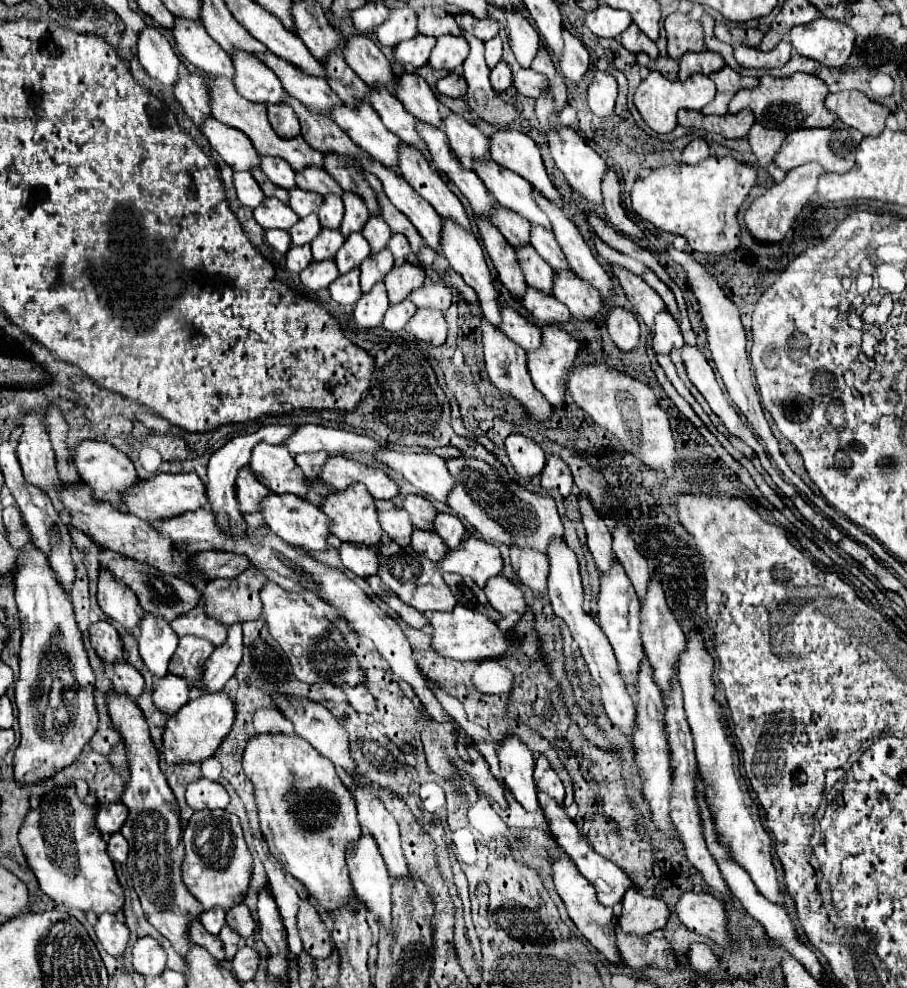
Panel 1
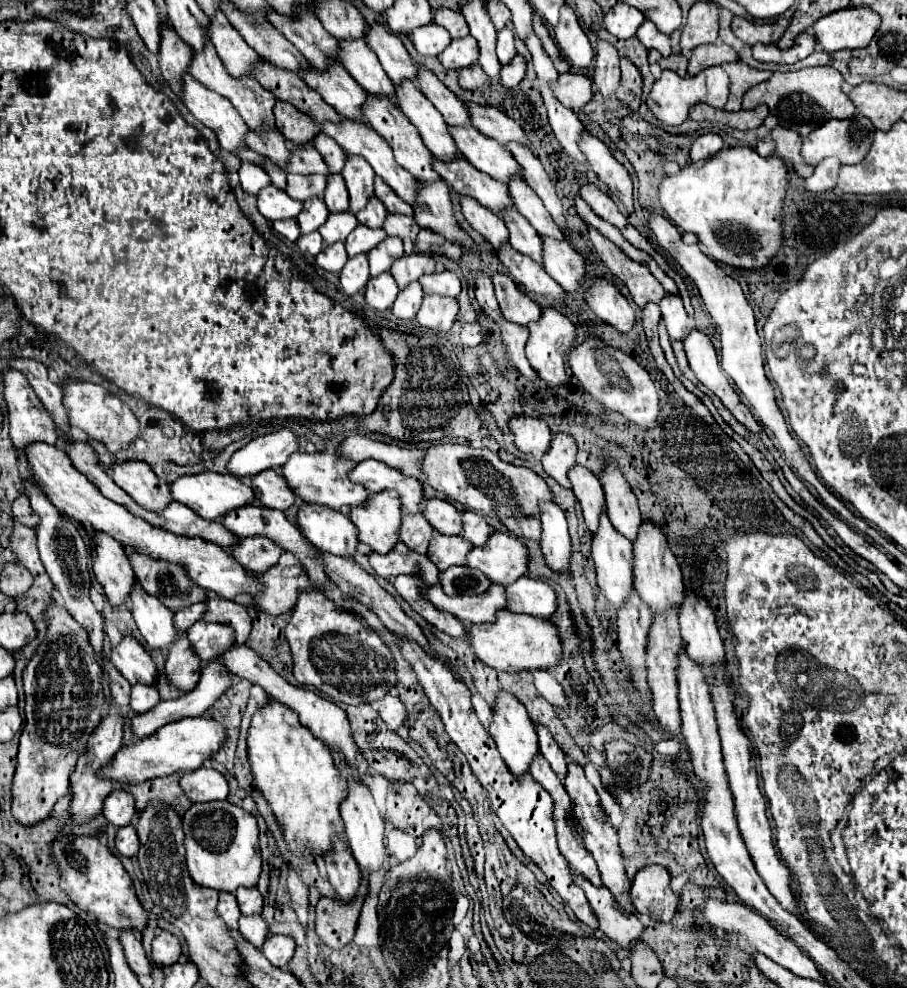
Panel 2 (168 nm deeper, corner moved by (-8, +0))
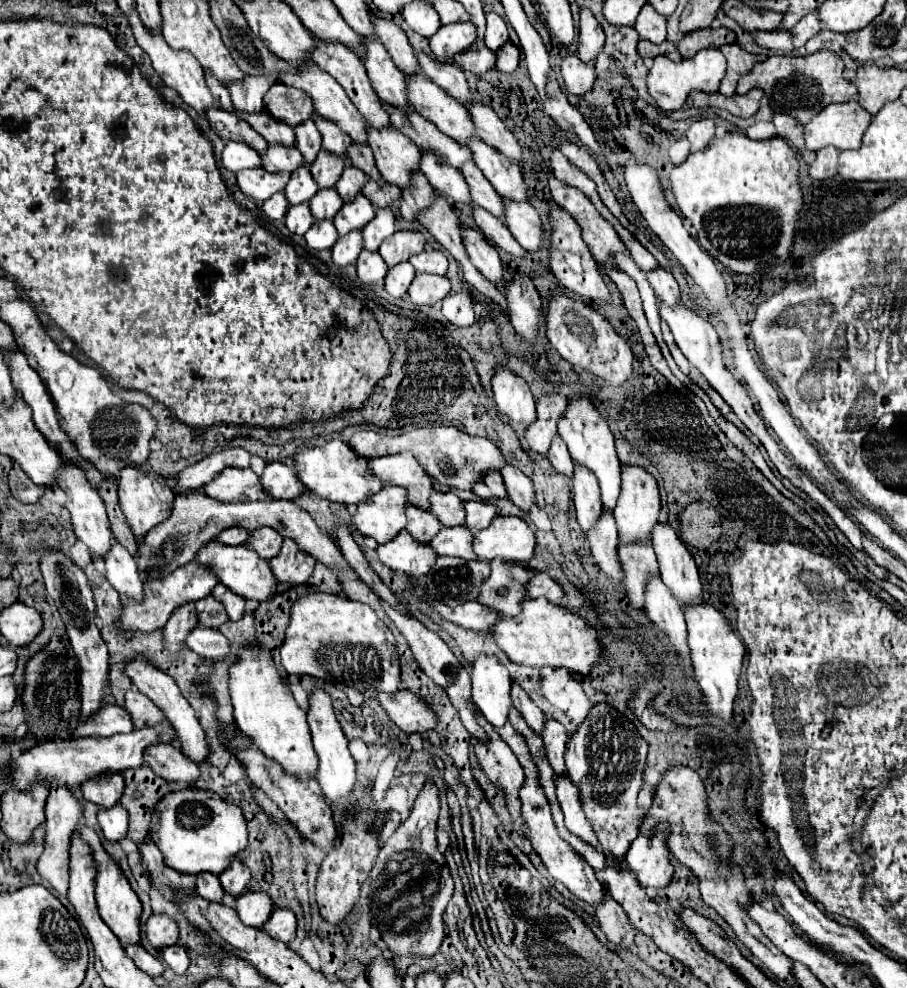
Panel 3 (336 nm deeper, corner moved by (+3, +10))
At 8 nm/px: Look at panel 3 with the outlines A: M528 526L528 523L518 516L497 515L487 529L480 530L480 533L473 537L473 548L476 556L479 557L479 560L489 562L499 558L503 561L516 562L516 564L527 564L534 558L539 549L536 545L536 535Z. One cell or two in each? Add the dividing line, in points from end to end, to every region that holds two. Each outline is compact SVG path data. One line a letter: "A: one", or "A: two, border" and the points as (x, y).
A: one

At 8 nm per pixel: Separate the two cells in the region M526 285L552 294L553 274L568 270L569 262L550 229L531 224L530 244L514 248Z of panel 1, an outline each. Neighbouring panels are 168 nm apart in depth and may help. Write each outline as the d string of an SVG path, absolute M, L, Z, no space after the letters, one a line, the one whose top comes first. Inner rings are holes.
M531 224L530 246L535 248L535 251L545 259L554 272L570 269L569 262L555 240L552 230L539 224Z
M530 244L516 247L514 251L521 271L523 271L526 285L552 294L554 270L545 262L545 259Z

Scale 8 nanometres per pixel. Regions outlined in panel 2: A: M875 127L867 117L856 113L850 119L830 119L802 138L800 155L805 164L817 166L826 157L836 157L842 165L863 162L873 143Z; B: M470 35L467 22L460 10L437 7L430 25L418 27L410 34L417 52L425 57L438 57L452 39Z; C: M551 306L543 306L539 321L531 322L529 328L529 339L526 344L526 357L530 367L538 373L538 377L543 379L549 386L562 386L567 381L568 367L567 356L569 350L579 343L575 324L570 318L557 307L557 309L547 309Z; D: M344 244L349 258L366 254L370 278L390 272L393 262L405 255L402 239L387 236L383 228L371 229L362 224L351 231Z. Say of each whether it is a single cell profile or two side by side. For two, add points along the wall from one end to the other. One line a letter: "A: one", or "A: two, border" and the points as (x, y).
A: one
B: two, border (432, 22), (434, 21), (442, 26), (452, 38)
C: one
D: two, border (388, 236), (377, 246), (366, 254)

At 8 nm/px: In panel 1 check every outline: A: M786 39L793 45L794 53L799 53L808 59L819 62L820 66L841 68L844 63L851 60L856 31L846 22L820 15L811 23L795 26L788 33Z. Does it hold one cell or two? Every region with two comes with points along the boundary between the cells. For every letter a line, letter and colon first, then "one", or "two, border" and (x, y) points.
A: one

